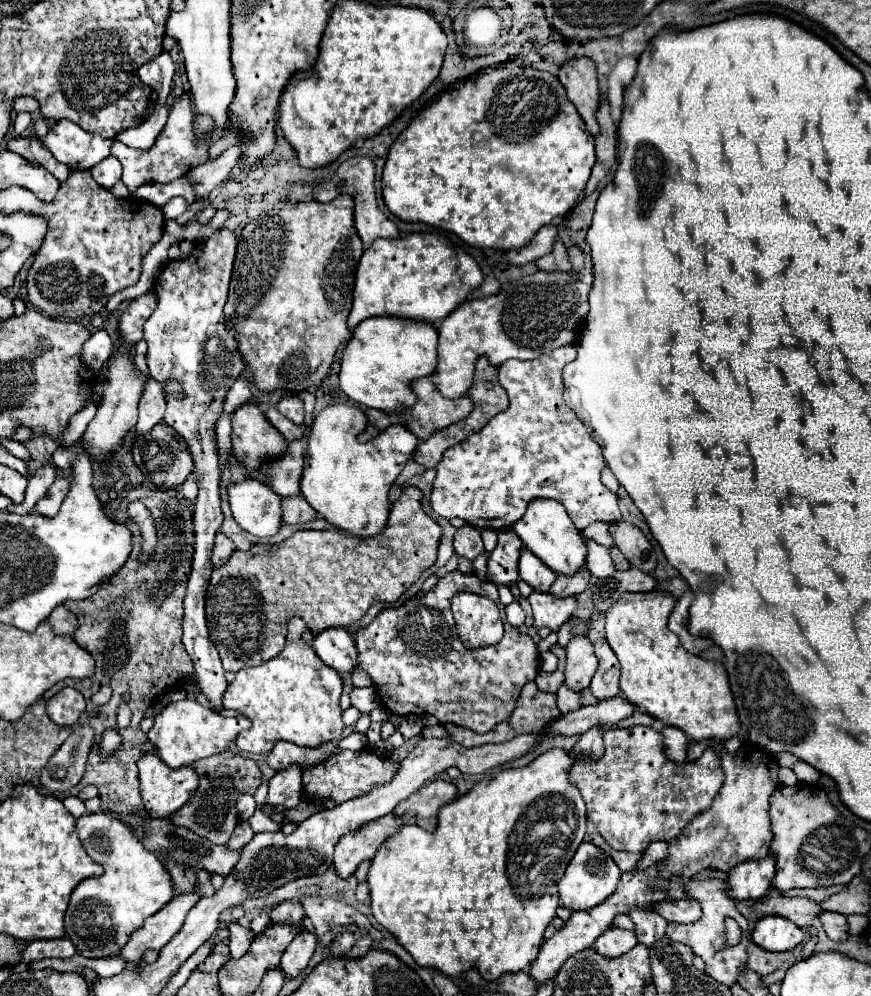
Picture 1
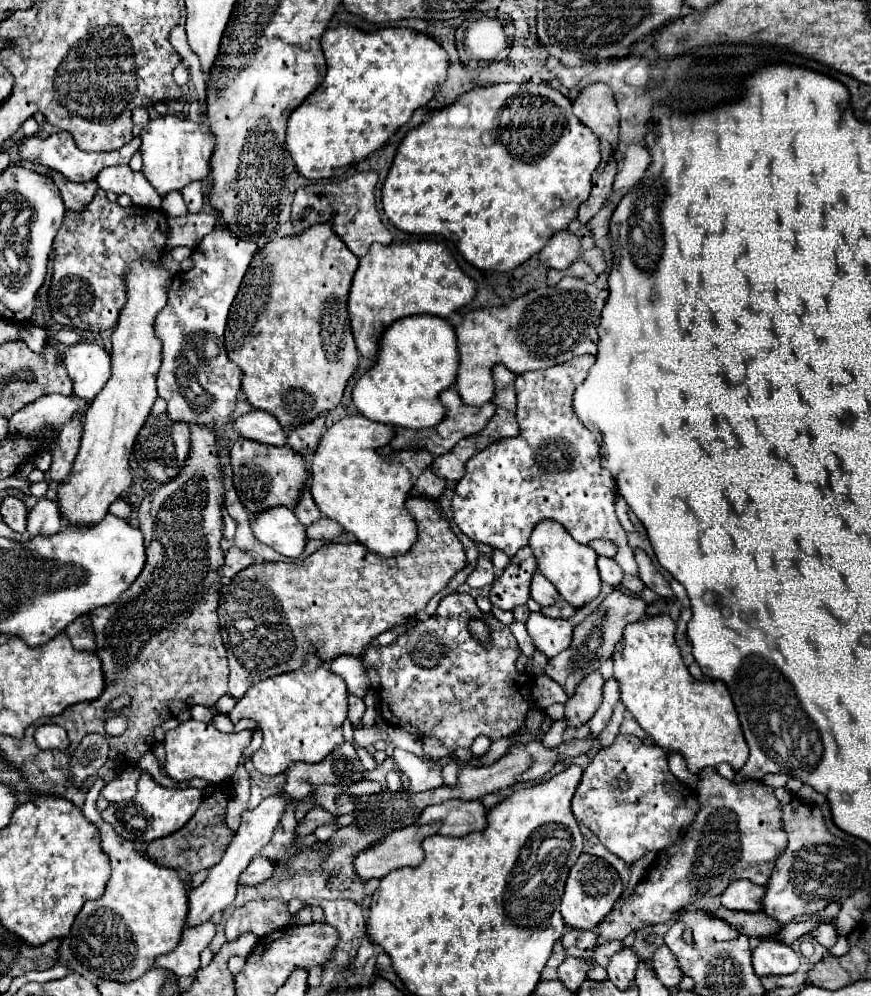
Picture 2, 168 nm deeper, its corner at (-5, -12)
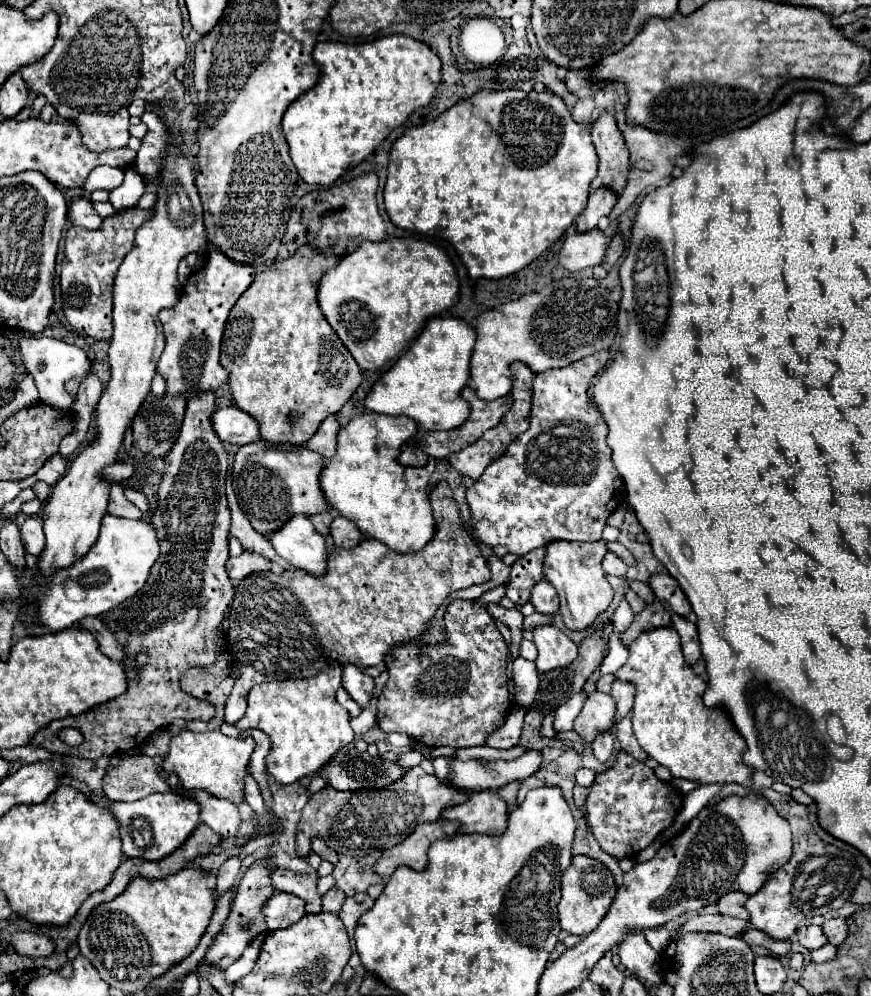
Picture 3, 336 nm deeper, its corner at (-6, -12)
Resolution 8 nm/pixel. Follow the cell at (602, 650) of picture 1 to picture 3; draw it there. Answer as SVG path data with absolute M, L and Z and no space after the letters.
M598 732L594 742L590 744L592 750L594 750L594 756L600 760L600 762L606 762L610 756L612 756L612 746L614 746L614 736L608 734L608 732Z

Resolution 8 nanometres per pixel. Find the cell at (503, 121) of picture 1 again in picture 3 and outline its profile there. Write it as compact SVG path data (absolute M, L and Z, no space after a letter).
M478 90L472 98L462 100L442 112L436 120L408 128L392 146L390 150L390 164L388 164L388 180L384 186L384 206L386 214L390 216L392 224L404 230L420 232L420 234L442 234L458 252L460 260L468 268L468 274L472 278L506 278L510 274L516 274L518 270L526 268L530 262L534 262L546 248L550 248L562 234L572 226L574 218L584 210L588 196L590 196L590 182L596 176L598 168L598 154L594 150L594 144L590 140L590 128L584 124L578 124L572 120L564 100L556 96L550 90L544 92L524 92L524 90Z

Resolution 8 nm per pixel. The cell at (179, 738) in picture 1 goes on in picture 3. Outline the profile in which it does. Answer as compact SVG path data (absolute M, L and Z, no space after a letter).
M182 730L170 740L168 756L162 764L166 772L174 772L180 778L182 788L202 788L212 796L226 798L234 804L240 804L244 798L244 776L250 754L254 752L252 738L228 738L222 732L192 732Z

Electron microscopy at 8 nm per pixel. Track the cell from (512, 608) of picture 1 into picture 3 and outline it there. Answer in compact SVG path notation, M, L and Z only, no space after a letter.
M522 640L520 642L520 656L534 662L536 656L538 656L538 650L536 650L536 644L532 640Z

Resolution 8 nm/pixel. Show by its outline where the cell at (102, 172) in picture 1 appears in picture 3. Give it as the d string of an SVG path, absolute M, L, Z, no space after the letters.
M98 166L90 172L84 190L86 194L94 192L94 190L114 190L122 184L124 180L124 170L122 168L112 168L112 166Z

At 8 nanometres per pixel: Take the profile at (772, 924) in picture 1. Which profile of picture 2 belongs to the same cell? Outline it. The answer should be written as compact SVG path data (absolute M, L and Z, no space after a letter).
M765 938L753 950L753 968L759 978L793 974L799 970L799 954L779 940Z

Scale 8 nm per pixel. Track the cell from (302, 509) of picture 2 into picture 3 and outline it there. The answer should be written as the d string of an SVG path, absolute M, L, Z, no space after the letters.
M328 510L328 512L322 512L322 514L314 514L314 516L310 516L310 522L314 524L314 528L322 534L322 536L326 536L328 534L328 528L330 528L330 522L332 522L332 518L336 516L336 510Z

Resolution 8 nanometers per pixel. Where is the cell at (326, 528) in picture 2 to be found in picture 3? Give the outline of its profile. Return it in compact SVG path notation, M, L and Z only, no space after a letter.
M336 516L332 520L330 538L340 548L352 548L352 546L356 546L362 540L362 534L360 534L360 530L350 520L346 520L342 516Z

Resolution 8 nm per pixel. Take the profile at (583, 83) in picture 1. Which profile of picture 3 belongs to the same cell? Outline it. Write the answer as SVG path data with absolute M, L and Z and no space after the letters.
M604 110L600 118L592 122L592 142L598 152L600 164L590 190L608 186L614 192L620 192L626 184L630 162L628 162L628 148L624 144L624 136L618 130L618 124L612 112Z

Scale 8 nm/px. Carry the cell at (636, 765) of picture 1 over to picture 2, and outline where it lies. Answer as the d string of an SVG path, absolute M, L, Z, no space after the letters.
M617 734L611 748L597 752L597 756L583 772L583 780L573 798L575 818L581 820L609 852L613 852L627 864L633 864L649 850L663 850L673 844L679 830L691 824L697 810L697 794L669 772L667 754L659 746L647 746L639 738L629 734Z

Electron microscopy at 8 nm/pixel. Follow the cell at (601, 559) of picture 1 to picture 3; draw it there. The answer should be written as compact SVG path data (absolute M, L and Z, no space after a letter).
M608 552L602 560L602 568L608 576L626 576L626 564L612 552Z

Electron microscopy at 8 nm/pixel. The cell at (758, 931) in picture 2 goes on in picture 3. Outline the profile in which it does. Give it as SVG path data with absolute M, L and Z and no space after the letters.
M700 914L700 916L688 918L680 926L678 934L684 934L684 932L720 932L726 936L740 936L748 926L750 926L748 920L740 920L740 918L732 918L732 916Z

